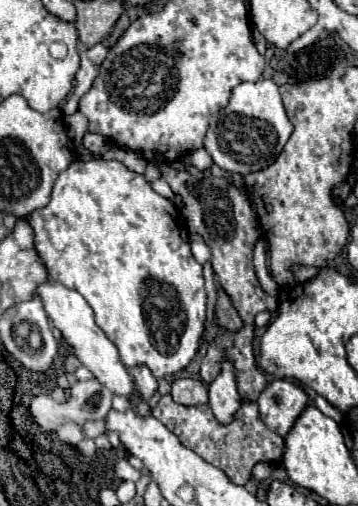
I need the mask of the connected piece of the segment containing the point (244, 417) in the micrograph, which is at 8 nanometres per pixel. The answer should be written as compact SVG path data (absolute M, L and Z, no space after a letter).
M162 395L162 399L154 407L154 417L164 423L180 439L182 445L202 455L202 459L206 459L208 463L222 467L222 471L226 471L226 475L230 475L234 483L246 485L252 479L252 467L256 463L276 463L282 457L284 439L262 423L256 401L242 401L234 415L234 421L224 425L214 417L208 403L186 407L178 405L170 395Z

